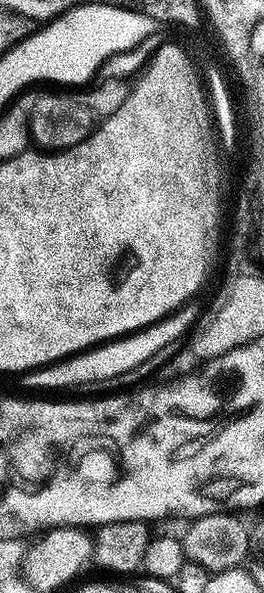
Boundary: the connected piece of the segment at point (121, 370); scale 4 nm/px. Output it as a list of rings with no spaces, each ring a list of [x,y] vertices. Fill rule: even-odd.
[[[192,300],[179,301],[172,306],[170,318],[160,318],[156,316],[154,320],[145,321],[140,324],[136,330],[124,330],[126,332],[126,342],[120,344],[112,344],[110,338],[92,344],[92,352],[82,354],[80,358],[74,358],[72,362],[54,366],[50,370],[36,370],[32,368],[32,378],[24,378],[22,382],[22,390],[32,390],[36,388],[65,388],[71,390],[79,384],[86,382],[98,382],[99,380],[109,380],[118,374],[126,374],[126,370],[134,370],[134,366],[138,366],[142,362],[146,362],[146,358],[150,358],[150,354],[158,354],[158,350],[162,350],[162,346],[167,344],[176,344],[179,336],[189,331],[194,324],[194,314],[192,316]]]

